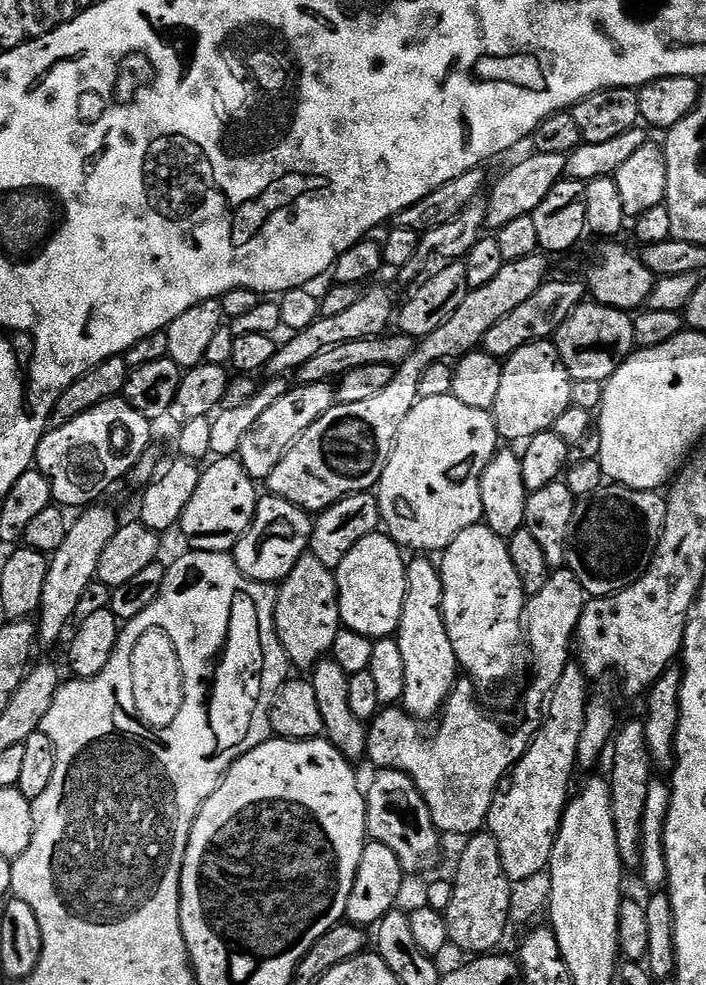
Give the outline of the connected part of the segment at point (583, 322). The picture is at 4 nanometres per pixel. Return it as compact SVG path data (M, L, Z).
M585 302L562 322L562 326L556 330L554 343L562 362L568 367L568 372L573 380L589 380L590 382L606 382L622 366L625 360L632 355L636 339L634 338L633 317L627 312L619 312L616 308L602 306L595 302Z

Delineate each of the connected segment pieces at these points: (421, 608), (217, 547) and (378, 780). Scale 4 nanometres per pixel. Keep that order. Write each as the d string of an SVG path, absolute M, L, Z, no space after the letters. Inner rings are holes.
M412 558L407 561L406 602L402 606L400 631L395 637L402 650L402 662L406 662L406 690L402 707L413 720L425 722L439 717L452 687L458 679L458 665L454 646L450 646L450 634L446 634L442 614L442 578L440 569L428 558Z
M222 456L211 462L213 464L209 468L205 467L201 471L198 490L194 490L194 495L190 497L190 502L186 505L178 528L179 531L184 531L184 536L188 539L187 547L189 549L197 552L231 553L235 549L236 543L242 539L252 524L252 519L256 513L256 501L258 499L256 488L258 488L258 484L250 474L246 474L246 470L241 466L236 456Z
M381 768L375 773L372 785L367 785L368 835L382 846L390 846L398 857L402 870L409 876L429 874L440 864L441 833L436 831L430 810L414 782L405 772Z

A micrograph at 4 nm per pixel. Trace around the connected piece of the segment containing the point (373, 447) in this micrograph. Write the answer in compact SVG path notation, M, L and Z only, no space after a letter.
M537 254L507 261L502 266L502 271L492 281L486 282L486 286L469 290L462 306L458 306L458 310L454 310L454 314L450 314L450 318L446 318L446 322L442 322L442 326L438 326L434 334L423 337L413 347L410 358L406 358L396 368L390 386L386 386L382 394L374 394L374 398L368 399L367 402L333 404L330 410L326 410L326 414L322 414L322 418L318 418L318 422L314 422L314 426L310 426L310 430L302 434L302 438L298 438L298 442L294 442L294 446L290 446L282 462L278 462L278 466L274 468L274 474L268 476L267 491L278 498L286 498L286 502L298 506L303 512L319 514L337 504L342 498L375 489L382 478L382 470L386 470L386 462L398 438L398 426L402 426L406 414L414 410L416 401L421 397L422 374L426 374L430 366L452 362L467 352L477 351L483 345L486 334L490 334L491 328L498 326L498 322L502 322L502 318L510 314L510 310L522 306L522 302L529 300L549 279L548 264L543 259L547 260L543 255Z

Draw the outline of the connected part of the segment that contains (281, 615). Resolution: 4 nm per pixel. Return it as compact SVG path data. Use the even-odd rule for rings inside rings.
M311 554L298 558L287 580L279 585L276 594L276 633L293 669L310 670L325 659L334 646L334 638L341 630L340 603L335 571Z

